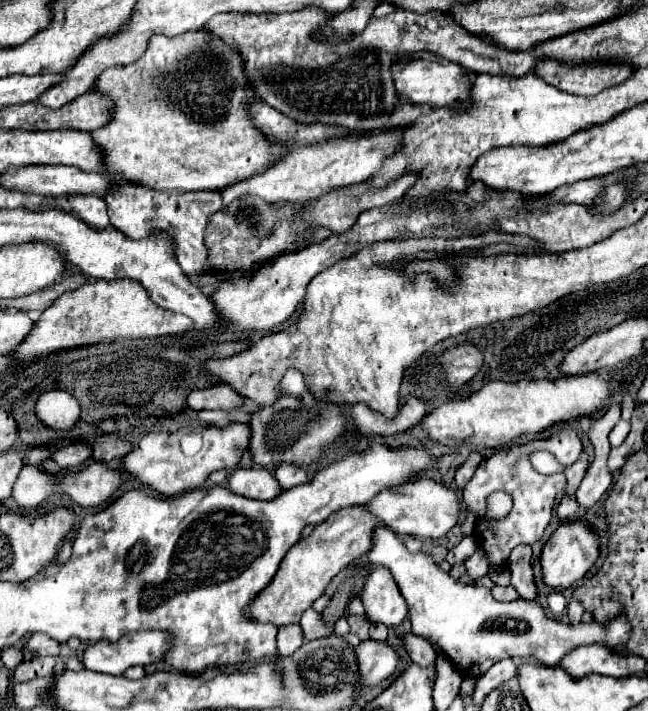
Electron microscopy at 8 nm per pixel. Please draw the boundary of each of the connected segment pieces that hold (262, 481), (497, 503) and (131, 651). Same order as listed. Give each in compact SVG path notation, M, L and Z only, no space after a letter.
M233 469L227 475L227 489L243 497L263 501L269 501L283 491L267 469Z
M495 491L493 495L489 495L489 515L491 517L503 517L511 511L511 495L507 495L505 491Z
M137 631L137 633L125 635L125 639L119 639L119 643L93 643L83 653L83 667L97 673L123 675L123 671L129 667L157 663L163 651L167 649L167 639L169 635L163 635L161 631Z

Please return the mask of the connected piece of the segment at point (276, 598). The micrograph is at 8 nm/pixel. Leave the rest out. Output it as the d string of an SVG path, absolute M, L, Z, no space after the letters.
M365 505L335 511L329 519L315 525L311 535L299 539L295 547L291 547L291 551L283 557L283 563L275 579L269 583L267 589L263 589L263 593L257 595L255 603L247 607L245 615L259 623L273 623L273 625L299 623L301 613L309 609L317 597L323 595L327 583L335 575L339 575L349 563L353 563L371 549L375 541L375 529L379 525L381 521Z

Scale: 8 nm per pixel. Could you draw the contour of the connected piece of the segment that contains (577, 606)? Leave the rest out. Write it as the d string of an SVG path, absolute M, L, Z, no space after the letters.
M571 599L571 603L569 603L569 607L567 607L567 617L569 617L569 623L571 625L575 625L575 623L579 623L581 621L581 615L583 615L583 605L579 603L579 601L575 601L575 599Z

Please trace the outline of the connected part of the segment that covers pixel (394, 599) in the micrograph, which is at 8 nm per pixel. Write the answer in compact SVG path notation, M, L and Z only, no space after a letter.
M373 567L365 579L359 599L365 605L365 617L371 623L383 623L387 627L397 627L407 617L407 603L391 575L385 567Z

